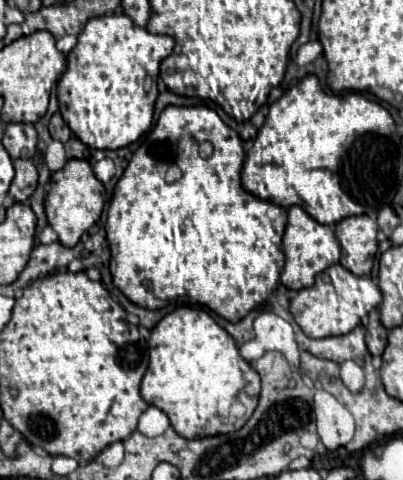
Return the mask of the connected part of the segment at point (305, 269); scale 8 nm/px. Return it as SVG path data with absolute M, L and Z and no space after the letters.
M291 206L287 214L289 214L289 220L283 234L285 268L281 272L281 284L285 284L289 290L301 290L301 288L313 286L313 280L319 272L339 262L341 246L337 244L337 236L331 230L331 226L325 226L313 220L301 206Z

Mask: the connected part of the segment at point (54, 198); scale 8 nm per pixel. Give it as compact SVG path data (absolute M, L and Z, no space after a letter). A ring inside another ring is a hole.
M77 158L67 160L67 164L61 170L53 172L49 184L51 190L45 198L45 214L49 226L53 226L63 246L73 246L83 236L83 232L87 232L99 220L101 210L105 206L105 188L101 180L97 180L97 176L93 174L91 164L87 160Z

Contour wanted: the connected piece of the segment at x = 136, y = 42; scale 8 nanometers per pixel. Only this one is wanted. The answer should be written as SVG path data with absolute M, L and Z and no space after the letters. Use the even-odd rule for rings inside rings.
M109 14L87 20L83 32L79 34L77 46L67 56L67 68L57 84L59 112L73 130L73 134L81 142L99 150L117 150L139 140L139 136L147 132L153 122L153 104L157 98L155 86L153 90L145 90L145 78L151 76L153 82L157 80L159 64L165 56L169 56L171 50L173 50L171 36L151 34L145 28L135 26L125 14Z

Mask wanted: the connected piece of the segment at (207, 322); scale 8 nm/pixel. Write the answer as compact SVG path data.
M181 306L151 330L149 368L141 380L141 396L161 408L175 432L187 440L239 430L259 400L259 374L241 358L235 340L209 312Z

